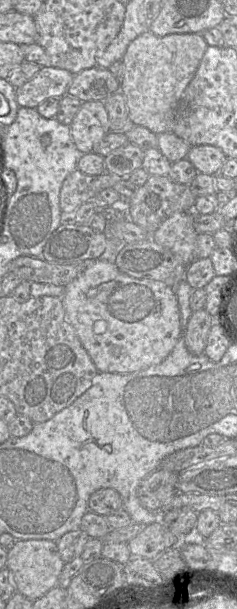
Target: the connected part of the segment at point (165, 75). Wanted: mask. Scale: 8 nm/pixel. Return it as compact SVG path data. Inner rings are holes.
M147 31L133 40L122 59L120 91L124 94L129 124L143 126L155 134L172 132L176 110L207 49L199 33L159 37Z

